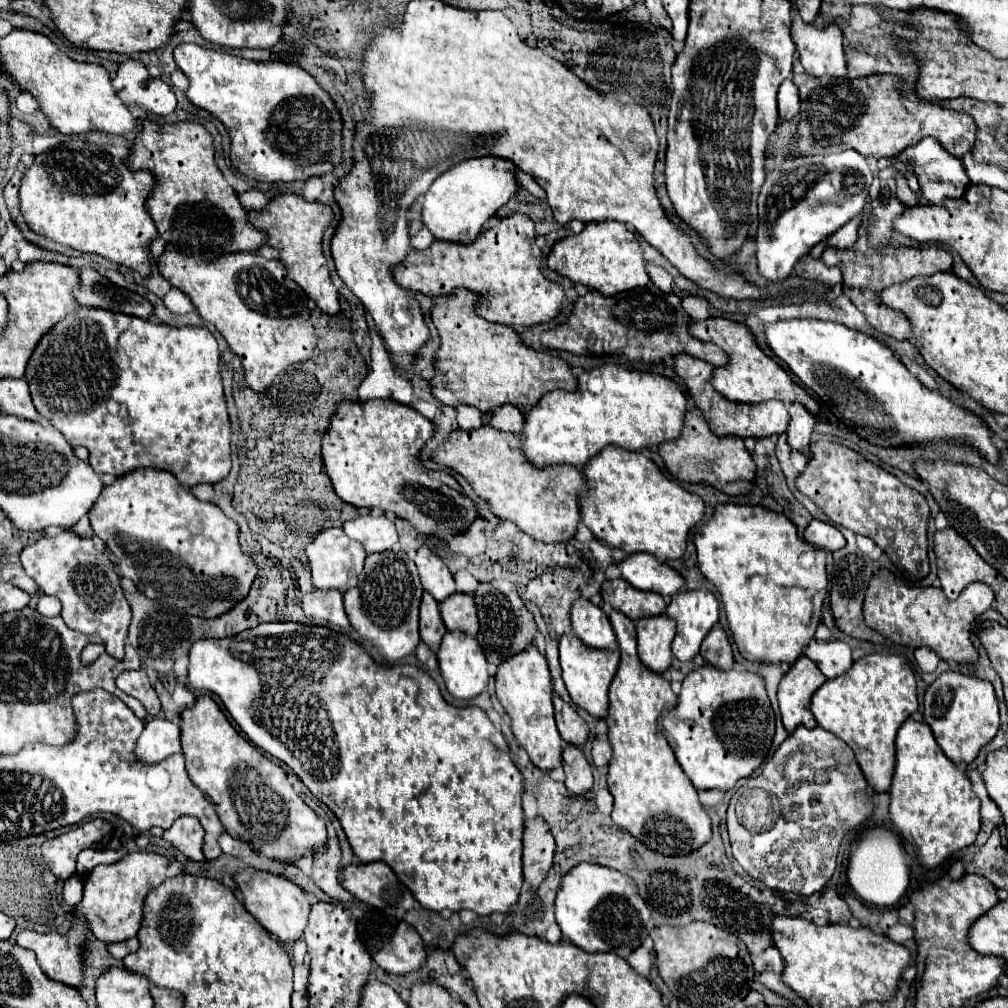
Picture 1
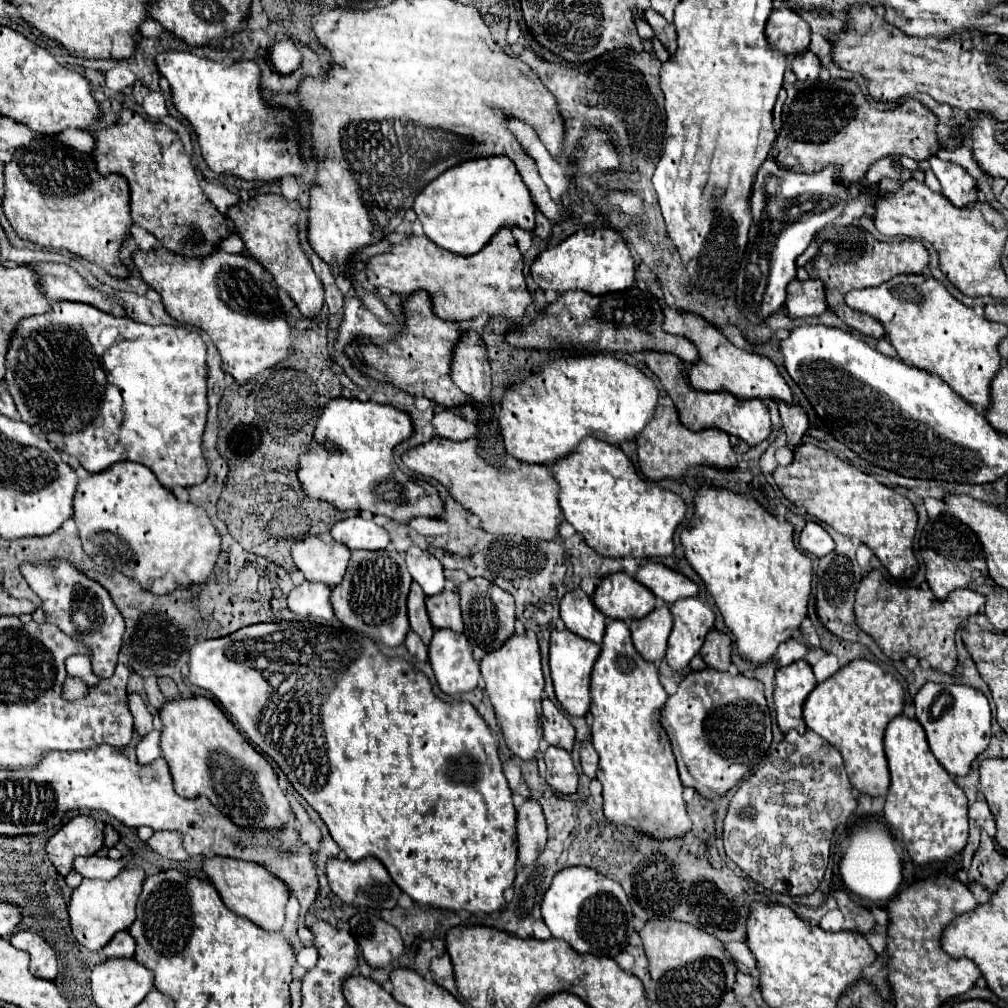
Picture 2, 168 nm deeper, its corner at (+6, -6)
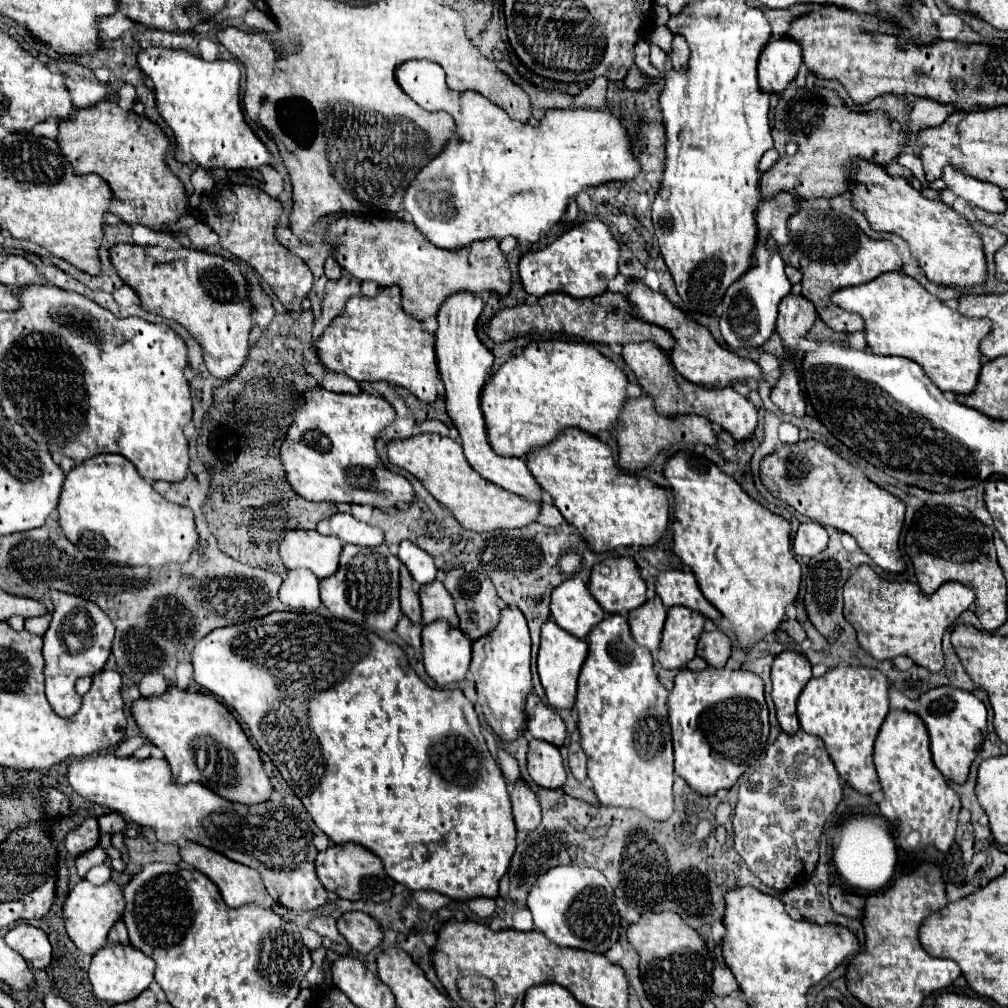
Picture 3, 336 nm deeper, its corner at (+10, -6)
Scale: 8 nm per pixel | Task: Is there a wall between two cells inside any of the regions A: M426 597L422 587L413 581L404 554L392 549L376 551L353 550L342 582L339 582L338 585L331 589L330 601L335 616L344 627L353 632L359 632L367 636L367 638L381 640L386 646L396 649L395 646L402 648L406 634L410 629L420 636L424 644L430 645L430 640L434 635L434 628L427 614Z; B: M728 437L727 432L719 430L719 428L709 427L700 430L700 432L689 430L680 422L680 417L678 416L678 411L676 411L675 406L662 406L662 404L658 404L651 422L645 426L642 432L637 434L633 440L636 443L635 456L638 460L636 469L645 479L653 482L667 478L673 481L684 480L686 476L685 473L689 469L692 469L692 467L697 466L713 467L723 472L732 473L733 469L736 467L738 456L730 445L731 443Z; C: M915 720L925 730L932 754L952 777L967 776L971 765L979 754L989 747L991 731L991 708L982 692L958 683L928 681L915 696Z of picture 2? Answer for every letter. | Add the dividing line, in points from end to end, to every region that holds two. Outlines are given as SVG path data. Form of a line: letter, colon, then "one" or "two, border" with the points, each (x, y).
A: two, border (412, 580), (406, 599), (406, 614), (410, 628)
B: one
C: one

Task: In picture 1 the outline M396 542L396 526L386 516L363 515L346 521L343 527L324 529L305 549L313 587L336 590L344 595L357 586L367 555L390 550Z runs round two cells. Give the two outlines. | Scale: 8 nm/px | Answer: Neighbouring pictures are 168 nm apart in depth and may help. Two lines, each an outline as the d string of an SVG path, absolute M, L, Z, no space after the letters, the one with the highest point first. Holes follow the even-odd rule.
M359 516L343 524L348 537L361 542L367 555L390 550L398 542L398 532L394 522L386 516Z
M343 527L324 529L305 549L313 587L319 590L336 590L342 595L355 588L364 568L367 552L361 542L357 542L344 532Z

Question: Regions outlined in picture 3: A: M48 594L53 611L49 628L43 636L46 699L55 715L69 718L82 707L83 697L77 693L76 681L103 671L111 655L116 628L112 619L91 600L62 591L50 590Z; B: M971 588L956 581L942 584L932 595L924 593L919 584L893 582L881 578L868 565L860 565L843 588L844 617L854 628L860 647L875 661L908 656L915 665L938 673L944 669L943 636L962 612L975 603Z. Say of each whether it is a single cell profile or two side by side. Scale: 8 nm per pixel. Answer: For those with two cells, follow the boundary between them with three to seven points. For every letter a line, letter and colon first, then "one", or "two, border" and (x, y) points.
A: one
B: one

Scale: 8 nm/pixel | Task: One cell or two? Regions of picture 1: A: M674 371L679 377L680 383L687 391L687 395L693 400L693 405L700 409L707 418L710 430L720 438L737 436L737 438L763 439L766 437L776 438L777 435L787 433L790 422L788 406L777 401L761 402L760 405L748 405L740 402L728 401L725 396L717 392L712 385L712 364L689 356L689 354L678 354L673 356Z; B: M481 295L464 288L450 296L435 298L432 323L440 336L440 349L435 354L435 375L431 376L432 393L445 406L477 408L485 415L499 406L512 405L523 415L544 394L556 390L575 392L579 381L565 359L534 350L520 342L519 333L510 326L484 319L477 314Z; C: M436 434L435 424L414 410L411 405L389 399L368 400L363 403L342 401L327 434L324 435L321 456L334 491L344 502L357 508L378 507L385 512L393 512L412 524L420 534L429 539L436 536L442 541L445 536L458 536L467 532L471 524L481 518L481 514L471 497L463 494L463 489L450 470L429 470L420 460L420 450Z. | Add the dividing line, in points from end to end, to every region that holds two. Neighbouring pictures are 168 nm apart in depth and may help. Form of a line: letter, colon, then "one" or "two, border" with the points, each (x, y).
A: one
B: one
C: one

